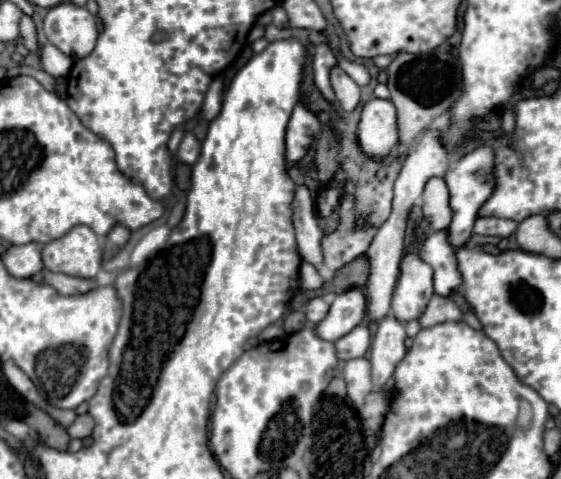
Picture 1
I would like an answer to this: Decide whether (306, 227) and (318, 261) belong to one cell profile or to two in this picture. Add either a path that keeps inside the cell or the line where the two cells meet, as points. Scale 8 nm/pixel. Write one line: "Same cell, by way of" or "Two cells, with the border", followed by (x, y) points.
Same cell, by way of (309, 243)

